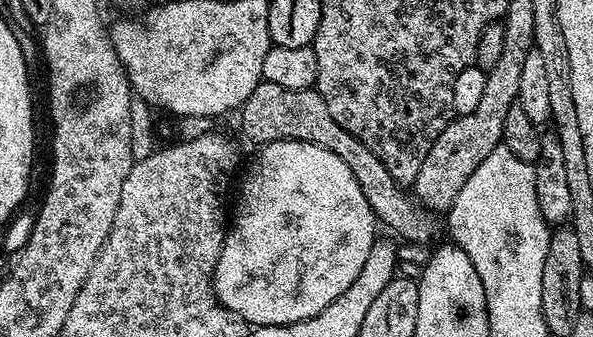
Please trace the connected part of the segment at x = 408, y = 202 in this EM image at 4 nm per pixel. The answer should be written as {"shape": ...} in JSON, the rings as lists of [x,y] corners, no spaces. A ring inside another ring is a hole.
{"shape":[[[262,80],[253,95],[245,99],[239,115],[244,135],[255,141],[256,146],[274,141],[304,141],[325,147],[325,151],[333,151],[333,155],[337,155],[337,159],[344,161],[345,167],[353,171],[353,179],[357,179],[357,187],[361,187],[361,195],[365,195],[365,203],[369,203],[382,224],[384,221],[396,233],[396,238],[404,237],[411,245],[427,245],[438,235],[439,229],[441,233],[440,218],[413,199],[412,194],[397,184],[389,171],[385,171],[385,163],[381,163],[381,159],[377,159],[377,155],[373,155],[361,139],[345,131],[333,115],[329,115],[329,107],[325,107],[325,99],[321,99],[318,89],[289,91],[289,87],[277,87],[277,83]]]}

